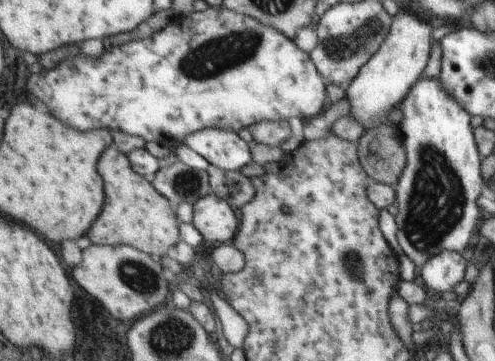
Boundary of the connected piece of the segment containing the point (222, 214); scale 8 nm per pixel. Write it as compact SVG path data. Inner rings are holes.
M210 193L198 199L193 204L193 209L192 224L205 242L219 243L234 239L239 221L235 211L224 199Z

